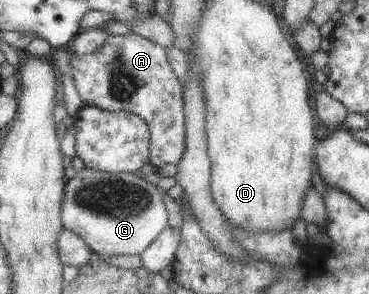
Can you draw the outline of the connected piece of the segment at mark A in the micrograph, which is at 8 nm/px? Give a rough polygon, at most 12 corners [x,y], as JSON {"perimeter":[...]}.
{"perimeter":[[130,31],[69,61],[84,105],[146,122],[149,163],[185,148],[181,83]]}

